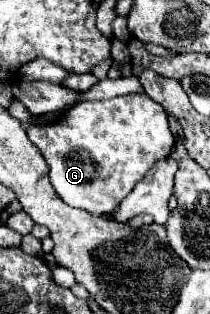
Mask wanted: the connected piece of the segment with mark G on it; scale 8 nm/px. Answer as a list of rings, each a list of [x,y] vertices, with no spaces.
[[[147,94],[81,102],[55,124],[29,126],[27,136],[47,160],[51,184],[59,198],[73,208],[97,216],[111,216],[135,188],[137,180],[141,180],[155,160],[167,158],[175,144],[165,108]]]

